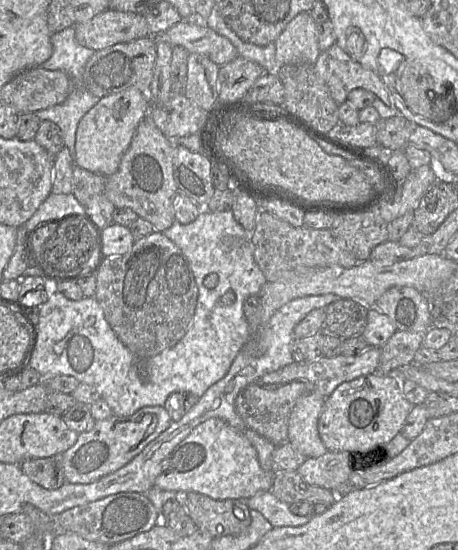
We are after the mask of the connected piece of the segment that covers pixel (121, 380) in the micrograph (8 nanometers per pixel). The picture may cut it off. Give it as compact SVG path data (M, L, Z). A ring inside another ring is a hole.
M206 206L200 208L201 212L193 222L183 225L174 220L172 225L162 232L188 260L198 287L198 297L193 320L185 336L172 348L148 357L148 382L143 382L131 368L133 352L112 330L96 298L84 296L80 300L71 300L56 289L52 289L48 300L39 306L37 342L29 366L36 370L42 379L69 375L80 383L94 386L101 399L111 408L113 415L117 416L131 416L145 406L164 406L168 396L174 392L188 392L200 397L211 385L223 378L238 352L251 338L251 327L244 316L243 304L248 297L258 296L266 279L254 260L254 245L250 240L250 232L235 220L232 210L210 212ZM209 274L218 275L218 283L213 288L204 285L204 279Z

